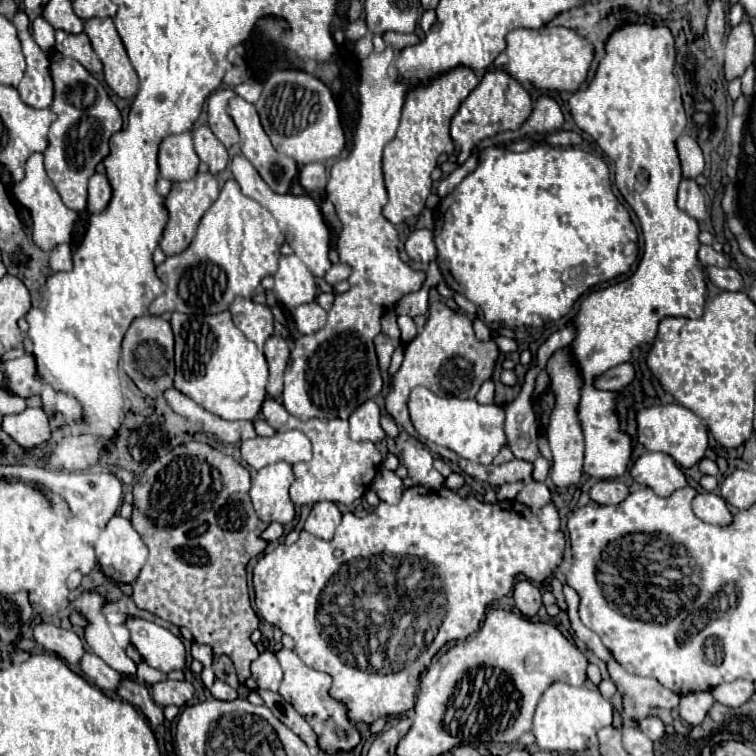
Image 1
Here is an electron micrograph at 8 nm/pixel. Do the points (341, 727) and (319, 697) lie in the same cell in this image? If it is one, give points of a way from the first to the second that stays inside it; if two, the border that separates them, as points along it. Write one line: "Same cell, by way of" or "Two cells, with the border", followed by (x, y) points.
Same cell, by way of (338, 715)

